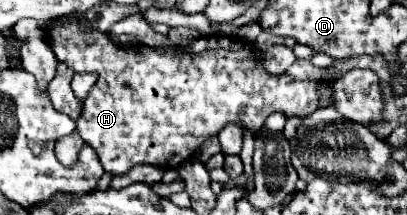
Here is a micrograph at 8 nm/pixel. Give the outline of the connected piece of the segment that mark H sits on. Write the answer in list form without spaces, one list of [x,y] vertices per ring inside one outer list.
[[[85,18],[65,24],[61,24],[59,20],[49,20],[45,22],[45,32],[59,62],[65,62],[77,74],[91,72],[99,76],[91,88],[91,104],[83,106],[83,114],[77,120],[77,130],[81,138],[91,148],[95,148],[105,172],[111,172],[115,176],[129,172],[135,164],[179,168],[185,160],[197,154],[199,146],[205,140],[217,136],[227,124],[239,124],[249,132],[257,132],[263,126],[265,118],[273,112],[281,112],[285,114],[285,118],[297,116],[303,120],[319,108],[317,102],[321,102],[321,88],[331,90],[333,108],[341,112],[343,118],[363,126],[373,126],[383,120],[385,104],[383,92],[379,88],[379,78],[373,70],[367,68],[353,68],[339,74],[337,78],[329,78],[325,76],[327,68],[319,68],[309,60],[297,60],[291,70],[275,76],[263,68],[263,62],[257,54],[253,56],[253,60],[227,60],[223,56],[217,58],[215,48],[205,48],[199,54],[179,48],[149,48],[145,44],[121,48],[111,42],[107,32],[93,28]]]

